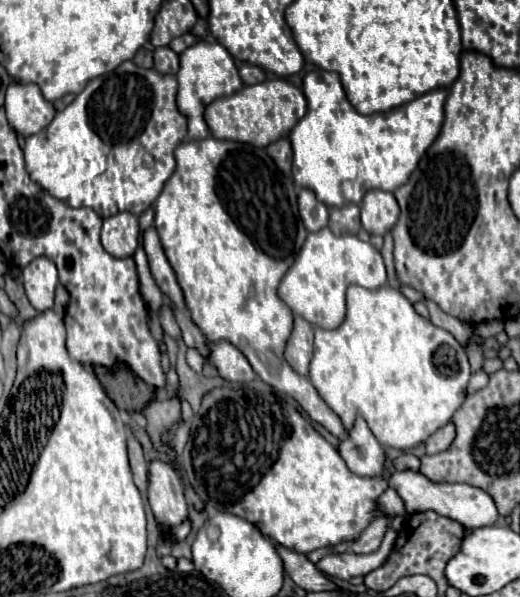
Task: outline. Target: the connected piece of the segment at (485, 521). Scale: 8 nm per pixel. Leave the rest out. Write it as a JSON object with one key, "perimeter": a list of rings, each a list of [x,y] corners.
{"perimeter":[[[400,470],[400,472],[392,472],[388,478],[390,488],[394,488],[398,492],[398,496],[402,498],[406,512],[408,514],[416,514],[416,512],[426,512],[426,510],[434,510],[440,516],[452,518],[456,522],[460,522],[462,526],[470,526],[470,528],[482,528],[482,526],[492,526],[498,520],[498,510],[494,500],[480,488],[474,488],[470,484],[448,484],[448,482],[432,482],[428,480],[422,472],[416,470]]]}

